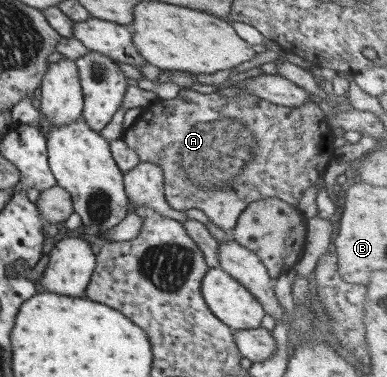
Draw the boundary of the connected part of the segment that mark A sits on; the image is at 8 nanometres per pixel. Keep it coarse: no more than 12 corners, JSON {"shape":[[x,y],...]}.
{"shape":[[180,89],[120,139],[225,233],[297,208],[333,155],[317,103]]}

